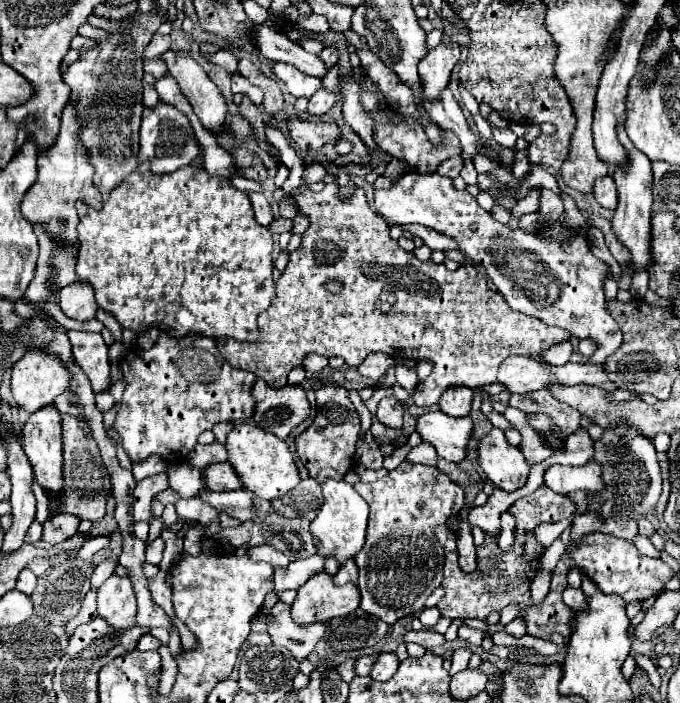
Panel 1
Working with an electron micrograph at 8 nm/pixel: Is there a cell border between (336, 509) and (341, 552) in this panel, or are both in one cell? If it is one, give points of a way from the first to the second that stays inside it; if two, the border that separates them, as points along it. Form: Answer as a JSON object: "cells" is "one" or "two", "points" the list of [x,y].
{"cells":"one","points":[[332,527]]}

